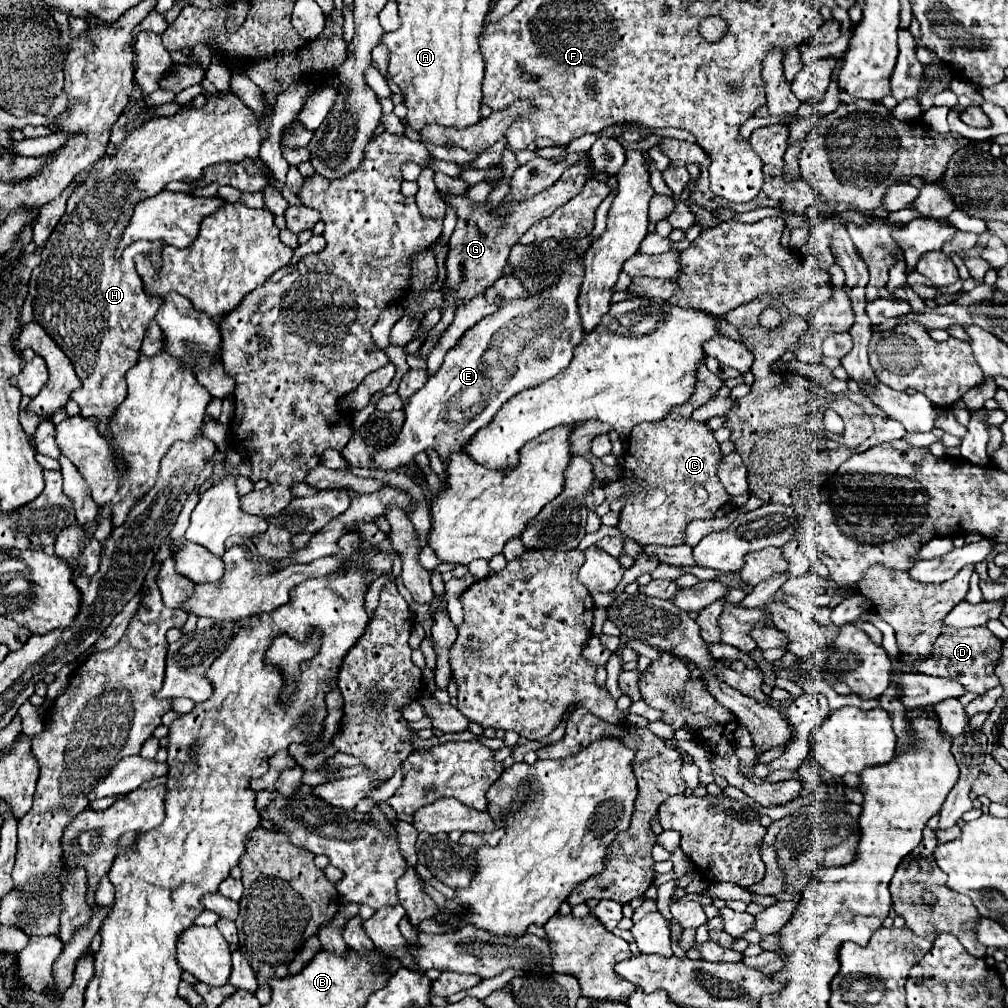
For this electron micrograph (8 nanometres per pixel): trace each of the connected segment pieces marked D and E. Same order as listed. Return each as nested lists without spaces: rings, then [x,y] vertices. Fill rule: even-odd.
[[[986,626],[980,628],[944,628],[934,644],[934,654],[930,660],[916,664],[916,670],[930,676],[948,676],[960,680],[970,692],[984,694],[984,690],[990,690],[998,686],[998,678],[994,674],[994,666],[1000,662],[1002,652],[1002,640],[998,640]]]
[[[582,260],[568,262],[564,264],[562,278],[548,292],[506,302],[496,314],[486,316],[470,328],[460,342],[448,350],[444,364],[428,378],[426,386],[418,392],[420,396],[410,398],[404,410],[406,420],[400,438],[374,454],[376,467],[383,471],[395,470],[412,462],[418,452],[426,452],[428,448],[436,450],[442,460],[448,460],[450,452],[458,450],[462,442],[484,428],[508,398],[566,370],[584,334],[576,304],[582,272]],[[518,302],[526,302],[528,306],[522,310]]]

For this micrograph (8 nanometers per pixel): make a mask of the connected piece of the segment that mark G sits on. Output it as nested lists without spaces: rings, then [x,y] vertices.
[[[578,164],[578,168],[568,168],[560,180],[556,180],[550,188],[534,194],[532,198],[524,198],[520,202],[500,202],[500,216],[498,210],[490,204],[476,204],[464,194],[448,194],[442,196],[448,206],[456,210],[458,224],[454,228],[449,240],[449,249],[446,255],[446,280],[444,280],[444,308],[448,306],[466,306],[472,298],[486,294],[488,288],[504,274],[506,258],[510,248],[518,242],[518,238],[542,218],[548,218],[558,206],[566,204],[568,198],[574,198],[588,178],[588,164]]]

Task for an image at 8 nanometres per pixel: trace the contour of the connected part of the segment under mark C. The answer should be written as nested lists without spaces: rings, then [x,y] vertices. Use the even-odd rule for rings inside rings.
[[[670,418],[638,424],[626,440],[626,452],[622,456],[622,472],[626,478],[642,478],[638,488],[648,490],[646,494],[636,494],[620,512],[616,528],[634,538],[640,546],[680,546],[686,538],[686,526],[692,520],[714,518],[730,494],[720,484],[716,472],[722,460],[718,442],[706,424],[692,422],[690,418]]]

